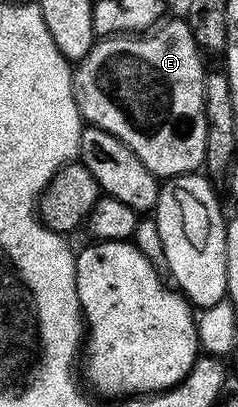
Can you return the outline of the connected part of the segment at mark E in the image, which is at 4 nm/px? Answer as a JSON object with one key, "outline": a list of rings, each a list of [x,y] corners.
{"outline":[[[177,18],[177,20],[166,19],[156,28],[151,28],[144,34],[122,34],[98,39],[92,50],[87,54],[87,58],[76,61],[73,68],[73,93],[75,94],[75,102],[81,111],[82,121],[86,125],[99,130],[107,130],[112,136],[119,138],[119,142],[127,145],[137,155],[139,162],[143,162],[143,166],[147,166],[147,170],[151,170],[151,174],[155,177],[186,176],[189,172],[197,172],[205,163],[205,147],[207,146],[207,122],[205,121],[205,74],[207,65],[201,59],[203,59],[203,53],[198,48],[188,24],[181,18]]]}

